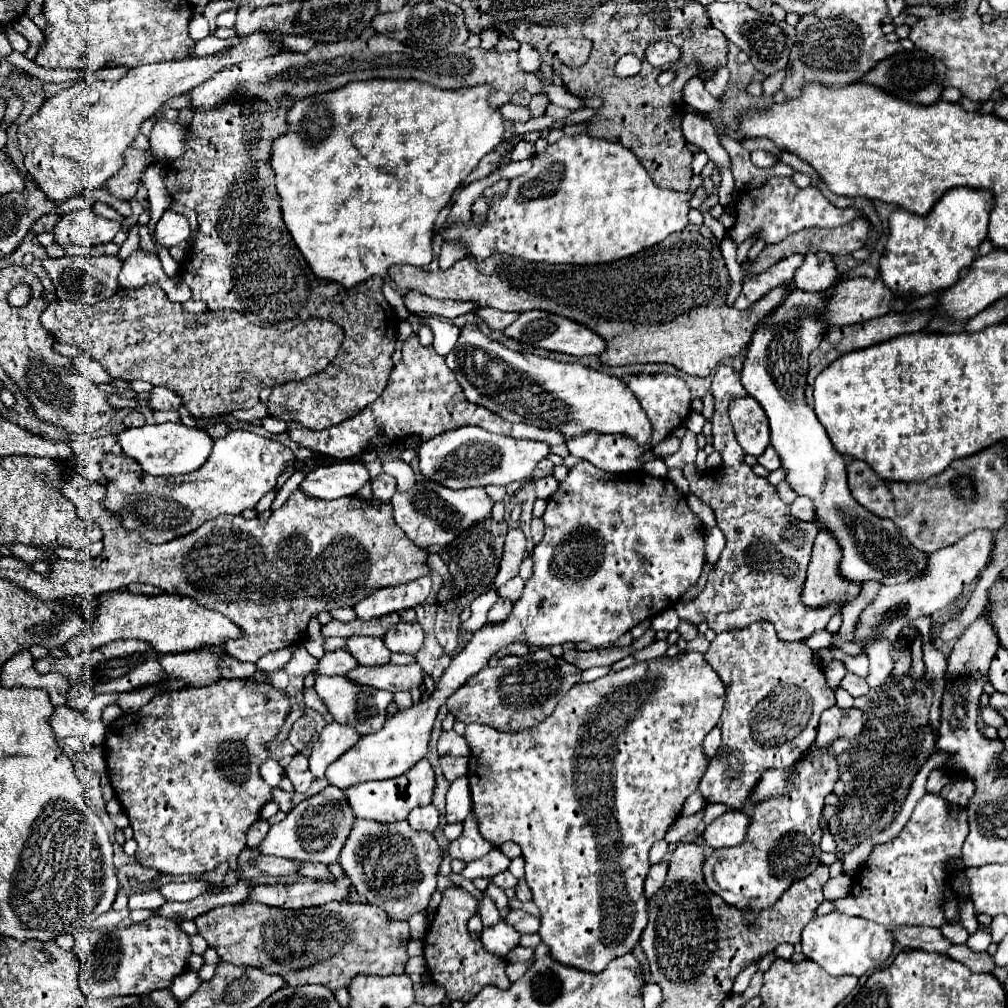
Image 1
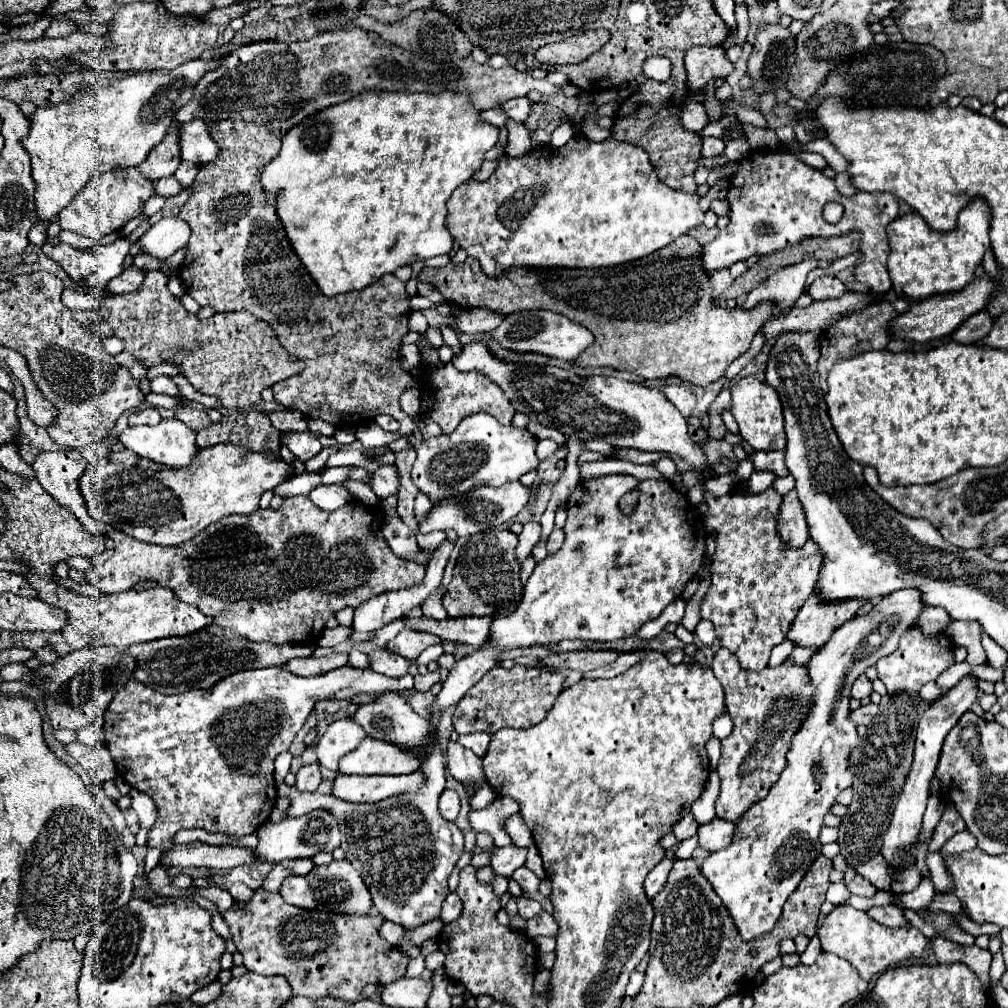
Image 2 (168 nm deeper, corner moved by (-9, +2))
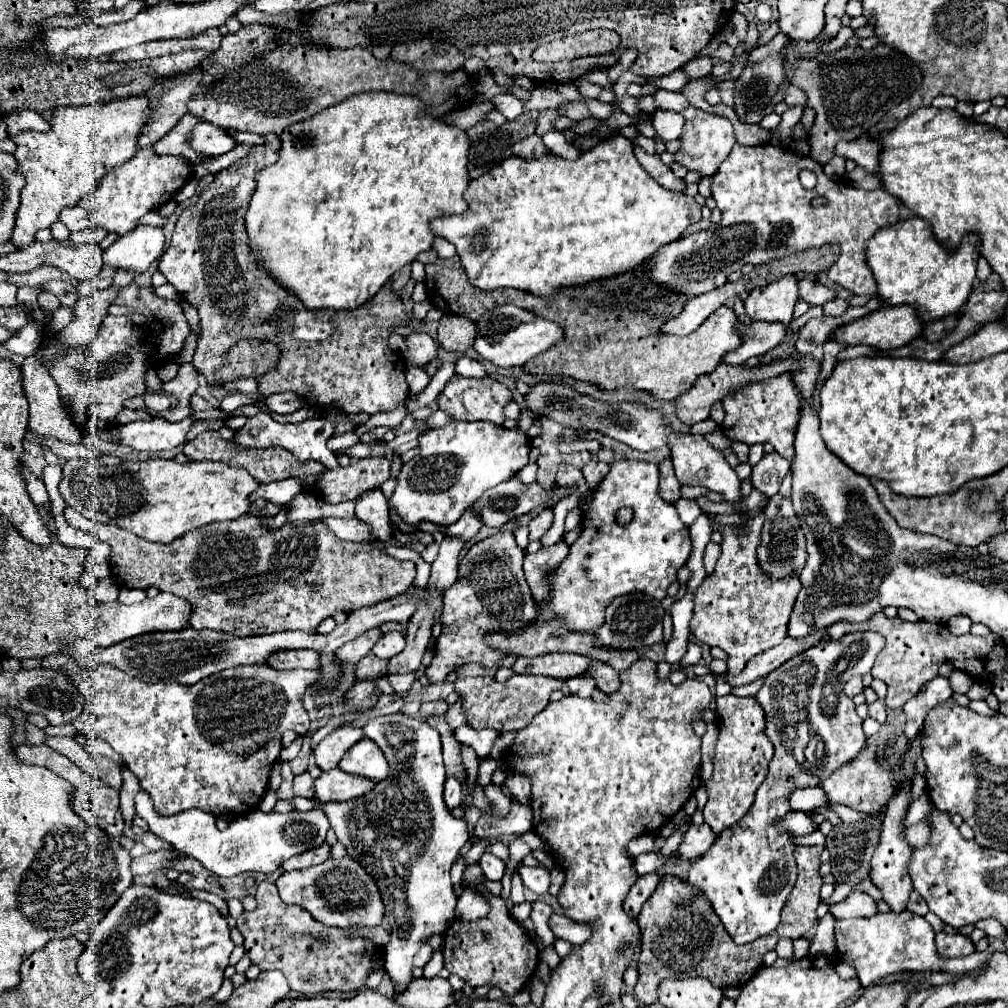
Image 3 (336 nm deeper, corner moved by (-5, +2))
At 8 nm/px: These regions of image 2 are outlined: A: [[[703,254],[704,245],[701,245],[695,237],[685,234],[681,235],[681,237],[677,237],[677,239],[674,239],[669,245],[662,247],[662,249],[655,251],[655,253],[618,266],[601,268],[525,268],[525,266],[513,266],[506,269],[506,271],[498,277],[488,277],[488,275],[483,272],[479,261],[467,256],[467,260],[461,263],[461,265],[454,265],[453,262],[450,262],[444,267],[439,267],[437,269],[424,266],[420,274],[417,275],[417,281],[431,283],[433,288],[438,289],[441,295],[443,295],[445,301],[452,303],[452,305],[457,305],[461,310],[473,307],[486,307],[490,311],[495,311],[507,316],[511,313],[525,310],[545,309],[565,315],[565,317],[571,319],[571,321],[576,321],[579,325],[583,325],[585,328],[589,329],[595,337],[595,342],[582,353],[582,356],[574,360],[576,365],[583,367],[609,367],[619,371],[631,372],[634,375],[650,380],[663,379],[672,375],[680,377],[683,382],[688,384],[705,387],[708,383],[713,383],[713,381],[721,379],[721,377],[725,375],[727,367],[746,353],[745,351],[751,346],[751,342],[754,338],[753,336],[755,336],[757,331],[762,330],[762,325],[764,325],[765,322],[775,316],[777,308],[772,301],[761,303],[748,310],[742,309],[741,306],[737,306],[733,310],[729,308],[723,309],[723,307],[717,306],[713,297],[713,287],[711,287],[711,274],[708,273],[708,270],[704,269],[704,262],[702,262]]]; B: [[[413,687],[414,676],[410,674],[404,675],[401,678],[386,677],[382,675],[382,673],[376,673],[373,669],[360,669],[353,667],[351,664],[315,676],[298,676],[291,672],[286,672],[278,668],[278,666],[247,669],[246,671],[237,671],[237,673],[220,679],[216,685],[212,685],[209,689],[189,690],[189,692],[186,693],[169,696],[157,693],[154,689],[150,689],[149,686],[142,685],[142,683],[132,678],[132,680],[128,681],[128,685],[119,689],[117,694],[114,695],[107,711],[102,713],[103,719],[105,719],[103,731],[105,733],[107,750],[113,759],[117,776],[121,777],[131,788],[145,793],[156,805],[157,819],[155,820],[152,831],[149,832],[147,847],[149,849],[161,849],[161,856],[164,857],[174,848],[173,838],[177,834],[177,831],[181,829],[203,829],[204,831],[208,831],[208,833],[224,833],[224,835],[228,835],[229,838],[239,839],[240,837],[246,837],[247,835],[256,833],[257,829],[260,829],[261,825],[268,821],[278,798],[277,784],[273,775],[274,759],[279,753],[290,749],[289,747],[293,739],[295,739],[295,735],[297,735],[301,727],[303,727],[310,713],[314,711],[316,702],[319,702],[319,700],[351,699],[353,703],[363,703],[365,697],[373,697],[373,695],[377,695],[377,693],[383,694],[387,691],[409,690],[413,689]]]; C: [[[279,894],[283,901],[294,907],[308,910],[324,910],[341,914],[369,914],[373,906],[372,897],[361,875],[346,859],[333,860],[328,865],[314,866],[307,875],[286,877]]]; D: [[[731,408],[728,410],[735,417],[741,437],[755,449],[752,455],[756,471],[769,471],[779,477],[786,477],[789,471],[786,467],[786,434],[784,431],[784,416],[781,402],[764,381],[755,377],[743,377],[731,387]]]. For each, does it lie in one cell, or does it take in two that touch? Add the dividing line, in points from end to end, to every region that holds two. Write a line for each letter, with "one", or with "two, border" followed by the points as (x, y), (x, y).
A: one
B: one
C: one
D: two, border (783, 450), (769, 450), (755, 451)

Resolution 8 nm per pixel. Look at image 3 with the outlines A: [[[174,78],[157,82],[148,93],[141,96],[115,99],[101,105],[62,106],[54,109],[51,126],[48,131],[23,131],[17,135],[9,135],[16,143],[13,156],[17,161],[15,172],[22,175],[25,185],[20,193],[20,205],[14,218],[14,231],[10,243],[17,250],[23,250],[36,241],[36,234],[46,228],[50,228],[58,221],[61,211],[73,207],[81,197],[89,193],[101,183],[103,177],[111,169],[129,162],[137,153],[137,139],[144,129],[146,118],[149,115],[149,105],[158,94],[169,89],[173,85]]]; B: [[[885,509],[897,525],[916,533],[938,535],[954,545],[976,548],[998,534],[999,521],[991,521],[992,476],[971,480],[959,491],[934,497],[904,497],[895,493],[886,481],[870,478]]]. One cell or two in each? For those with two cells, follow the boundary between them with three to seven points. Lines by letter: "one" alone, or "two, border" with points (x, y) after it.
A: one
B: one

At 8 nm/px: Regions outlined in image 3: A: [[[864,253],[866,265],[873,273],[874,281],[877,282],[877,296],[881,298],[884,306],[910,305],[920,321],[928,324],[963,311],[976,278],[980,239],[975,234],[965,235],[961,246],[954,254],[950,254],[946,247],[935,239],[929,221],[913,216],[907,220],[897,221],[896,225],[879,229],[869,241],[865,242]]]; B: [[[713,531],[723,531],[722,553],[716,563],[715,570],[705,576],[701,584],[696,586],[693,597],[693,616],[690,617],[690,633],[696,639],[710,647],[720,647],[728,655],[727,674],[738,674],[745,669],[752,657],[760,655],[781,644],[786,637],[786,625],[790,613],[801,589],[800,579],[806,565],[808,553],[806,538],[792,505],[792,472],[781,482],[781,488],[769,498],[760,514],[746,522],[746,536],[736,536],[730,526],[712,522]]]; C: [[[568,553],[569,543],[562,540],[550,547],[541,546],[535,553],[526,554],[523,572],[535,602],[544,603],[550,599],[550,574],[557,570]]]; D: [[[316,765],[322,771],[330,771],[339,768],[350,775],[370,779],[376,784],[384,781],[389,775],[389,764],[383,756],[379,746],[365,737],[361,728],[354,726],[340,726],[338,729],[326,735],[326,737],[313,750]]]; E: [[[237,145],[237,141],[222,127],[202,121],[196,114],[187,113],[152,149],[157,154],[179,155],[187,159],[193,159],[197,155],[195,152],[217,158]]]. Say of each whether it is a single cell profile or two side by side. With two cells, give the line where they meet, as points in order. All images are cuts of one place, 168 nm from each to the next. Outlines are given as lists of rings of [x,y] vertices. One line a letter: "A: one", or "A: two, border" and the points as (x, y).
A: one
B: two, border (761, 511), (763, 523), (756, 546), (758, 567), (773, 579), (785, 576), (798, 577)
C: one
D: two, border (364, 736), (340, 759), (338, 767)
E: two, border (202, 122), (191, 131), (190, 145), (196, 151)

